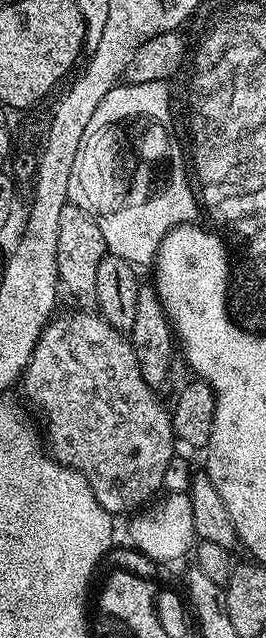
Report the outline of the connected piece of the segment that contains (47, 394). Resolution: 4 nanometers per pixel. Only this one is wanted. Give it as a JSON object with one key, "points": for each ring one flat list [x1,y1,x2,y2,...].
{"points":[[76,311,77,313,65,313,54,316,49,324,42,329,39,339,35,343,35,351,29,360,29,366,23,374,25,381,25,393,29,396,29,401,35,408,41,409,45,416,45,429,43,425,43,437,47,442,48,452,59,462,60,465,69,465,72,469,77,469,87,479,91,491,95,491,95,499,108,513,120,515,120,513,132,514,140,510,142,506,150,500,149,496,165,483,165,472,167,463,175,455,175,438,173,435,173,418,167,405,160,401,158,394,149,386,147,379,143,379,143,371,139,367,139,359,133,350,133,343,124,332,116,330,111,323,105,321,104,317,93,311]]}

